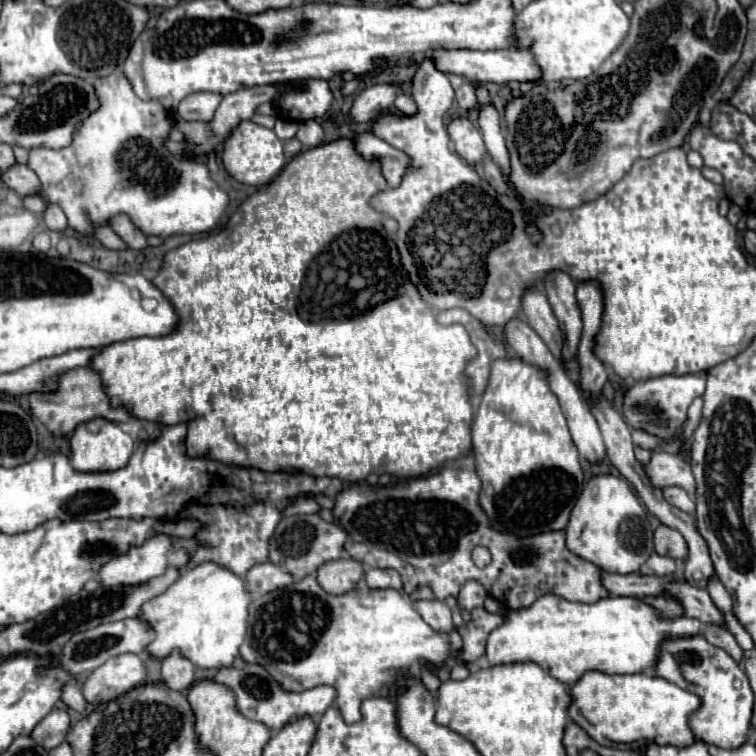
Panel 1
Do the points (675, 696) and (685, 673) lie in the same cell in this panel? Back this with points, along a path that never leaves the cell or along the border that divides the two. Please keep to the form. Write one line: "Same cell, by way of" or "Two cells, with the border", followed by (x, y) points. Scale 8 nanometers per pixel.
Two cells, with the border (656, 673), (658, 676), (668, 680), (668, 682), (673, 682), (700, 696), (702, 705), (699, 710), (694, 712), (690, 720)

